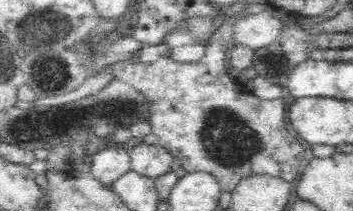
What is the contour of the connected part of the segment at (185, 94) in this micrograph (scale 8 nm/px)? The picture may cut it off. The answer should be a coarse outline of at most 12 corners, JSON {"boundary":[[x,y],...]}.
{"boundary":[[236,18],[190,64],[158,56],[115,77],[152,135],[231,192],[292,183],[305,148],[285,100],[225,69]]}

